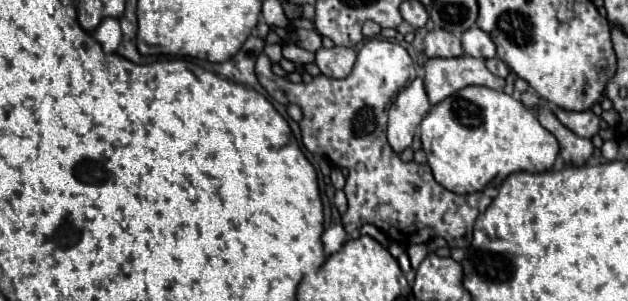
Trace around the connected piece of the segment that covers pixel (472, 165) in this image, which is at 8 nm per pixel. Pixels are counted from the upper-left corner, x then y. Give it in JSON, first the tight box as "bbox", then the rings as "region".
{"bbox":[420,86,558,194],"region":[[[466,86],[430,108],[420,124],[422,150],[438,184],[456,194],[500,186],[514,172],[546,172],[558,156],[558,142],[514,96],[486,86]]]}

